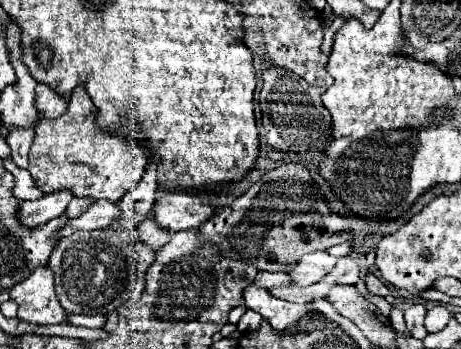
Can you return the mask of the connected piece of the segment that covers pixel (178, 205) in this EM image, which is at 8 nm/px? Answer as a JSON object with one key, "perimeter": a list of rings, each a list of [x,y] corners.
{"perimeter":[[[167,192],[159,196],[153,204],[153,218],[161,228],[167,228],[167,232],[181,232],[189,228],[197,228],[203,224],[203,220],[209,220],[213,214],[213,206],[203,204],[205,194],[199,192]]]}

